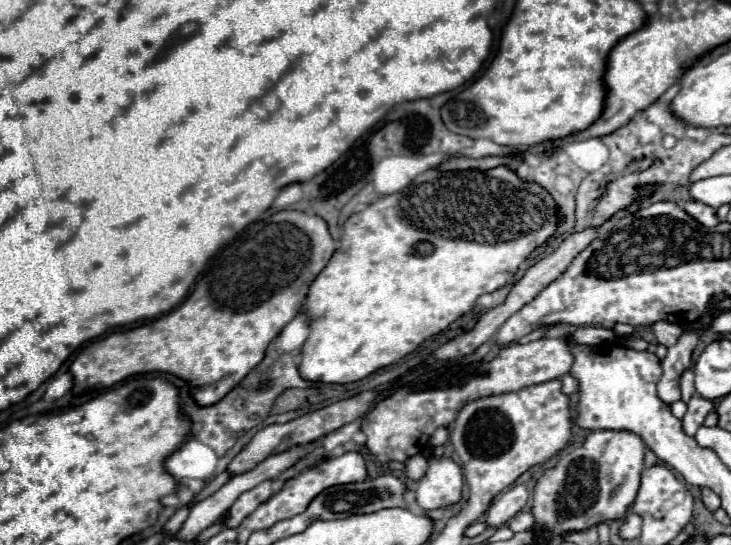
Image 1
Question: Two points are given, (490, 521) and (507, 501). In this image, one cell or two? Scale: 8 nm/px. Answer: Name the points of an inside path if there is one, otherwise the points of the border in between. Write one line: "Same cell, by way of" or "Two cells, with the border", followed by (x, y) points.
Same cell, by way of (502, 513)

